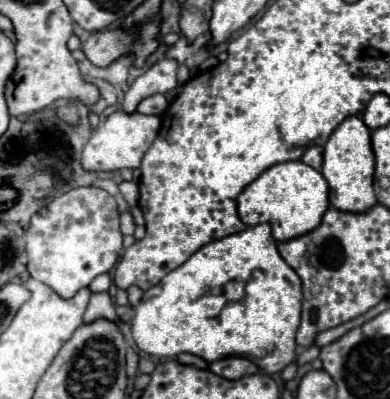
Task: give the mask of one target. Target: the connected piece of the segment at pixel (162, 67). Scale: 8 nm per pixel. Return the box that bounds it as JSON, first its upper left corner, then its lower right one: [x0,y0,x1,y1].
[121,59,177,113]

